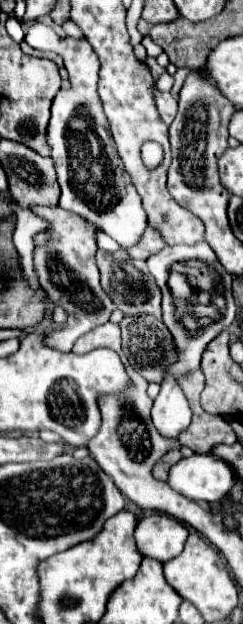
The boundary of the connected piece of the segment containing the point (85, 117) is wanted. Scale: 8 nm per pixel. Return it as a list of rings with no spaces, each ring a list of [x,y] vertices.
[[[41,22],[29,27],[25,41],[35,49],[59,53],[69,73],[71,89],[63,89],[55,95],[51,121],[47,125],[47,145],[61,185],[59,205],[97,225],[97,229],[113,237],[123,249],[135,247],[147,229],[147,213],[139,193],[131,185],[129,173],[123,169],[119,153],[115,153],[115,141],[107,129],[107,117],[97,95],[99,59],[95,51],[85,39],[61,39],[51,27]]]

